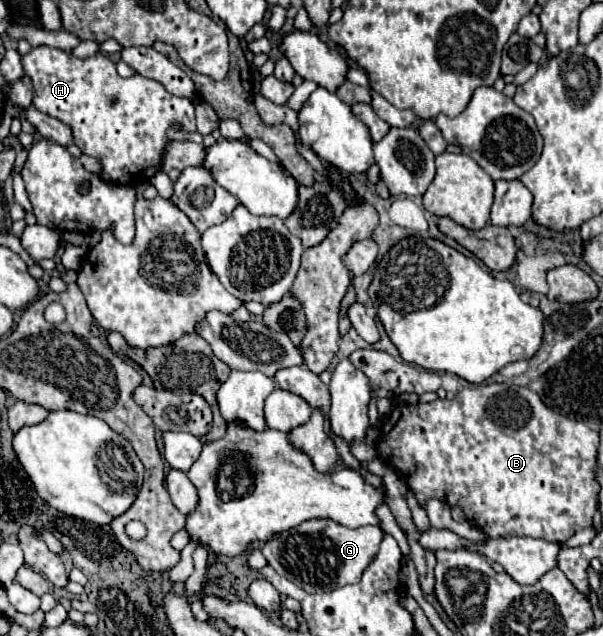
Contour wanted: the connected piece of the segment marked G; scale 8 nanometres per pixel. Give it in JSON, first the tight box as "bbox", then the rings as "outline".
{"bbox":[263,518,385,592],"outline":[[[313,518],[287,532],[281,532],[279,536],[273,536],[263,546],[263,556],[267,558],[269,566],[275,568],[275,572],[305,592],[331,592],[335,588],[361,580],[363,572],[379,552],[383,534],[385,532],[379,526],[347,528],[329,518]]]}

